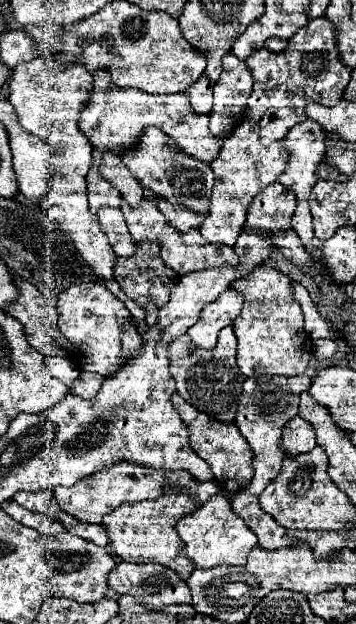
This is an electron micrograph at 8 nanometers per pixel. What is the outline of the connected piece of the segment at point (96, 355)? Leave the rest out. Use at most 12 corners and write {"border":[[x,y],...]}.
{"border":[[103,283],[59,295],[59,329],[83,371],[121,365],[131,317]]}

